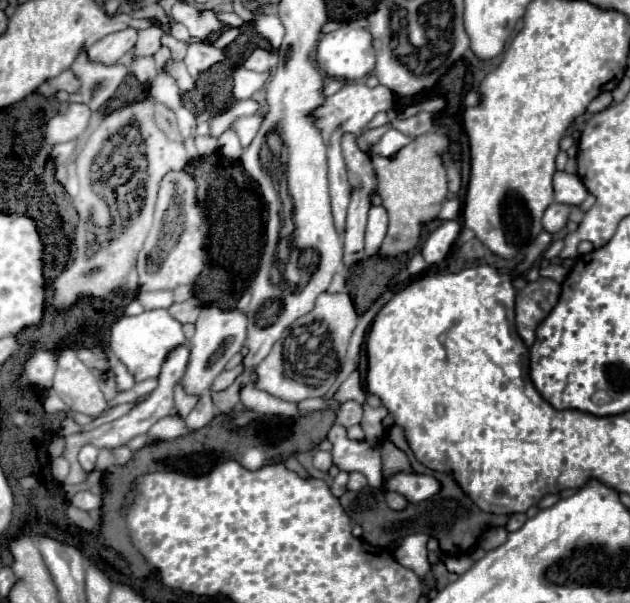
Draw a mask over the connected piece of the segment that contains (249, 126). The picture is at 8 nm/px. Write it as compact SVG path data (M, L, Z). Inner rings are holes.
M267 111L255 113L255 115L247 115L247 117L239 117L239 119L235 119L235 121L231 123L231 129L237 133L237 137L239 137L243 149L247 149L249 143L253 141L253 137L257 135L257 131L259 131L259 127L261 127L265 115L267 115Z

